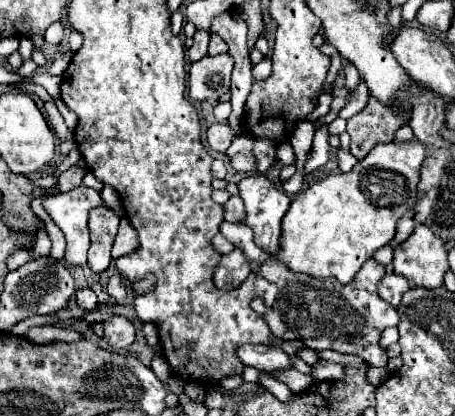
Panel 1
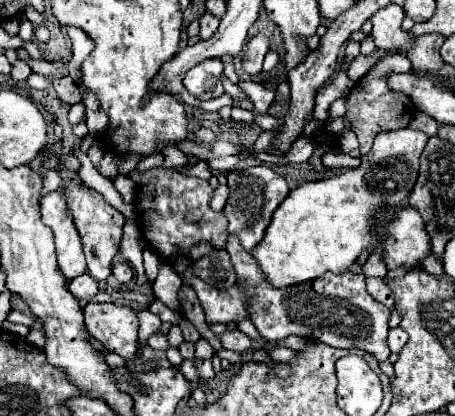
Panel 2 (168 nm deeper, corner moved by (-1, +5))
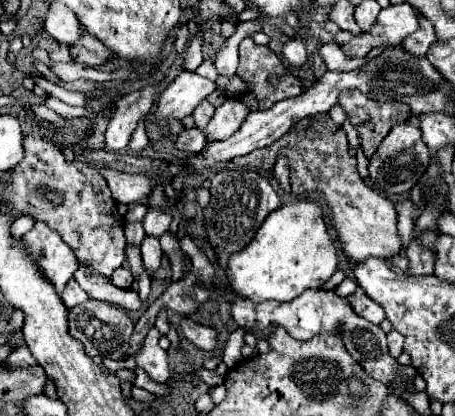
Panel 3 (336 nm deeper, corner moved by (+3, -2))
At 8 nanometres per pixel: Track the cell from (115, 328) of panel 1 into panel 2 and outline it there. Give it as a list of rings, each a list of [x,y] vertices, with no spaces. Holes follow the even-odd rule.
[[[88,303],[84,307],[88,333],[106,351],[132,361],[138,353],[138,313],[128,305]]]

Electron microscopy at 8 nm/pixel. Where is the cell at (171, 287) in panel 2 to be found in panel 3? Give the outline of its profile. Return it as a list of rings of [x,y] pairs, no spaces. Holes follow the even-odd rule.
[[[146,236],[142,246],[142,260],[144,260],[144,268],[148,268],[150,272],[158,272],[160,270],[160,262],[162,262],[162,248],[158,238],[154,236]]]

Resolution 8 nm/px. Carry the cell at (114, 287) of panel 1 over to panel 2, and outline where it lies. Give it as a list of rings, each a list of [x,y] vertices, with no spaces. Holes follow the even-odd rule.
[[[118,261],[118,263],[114,265],[114,277],[116,277],[118,283],[128,283],[128,281],[132,281],[134,271],[132,271],[132,267],[130,267],[128,263]]]

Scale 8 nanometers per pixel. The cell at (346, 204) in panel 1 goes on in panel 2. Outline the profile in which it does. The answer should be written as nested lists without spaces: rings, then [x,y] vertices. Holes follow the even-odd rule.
[[[410,127],[380,133],[370,153],[362,157],[358,169],[348,169],[330,179],[310,181],[290,191],[280,203],[280,209],[276,209],[264,239],[252,249],[252,257],[260,265],[266,281],[280,289],[314,281],[328,271],[336,275],[344,273],[368,243],[378,239],[370,229],[374,225],[374,215],[382,209],[380,205],[394,207],[410,195],[426,141],[426,133]]]

